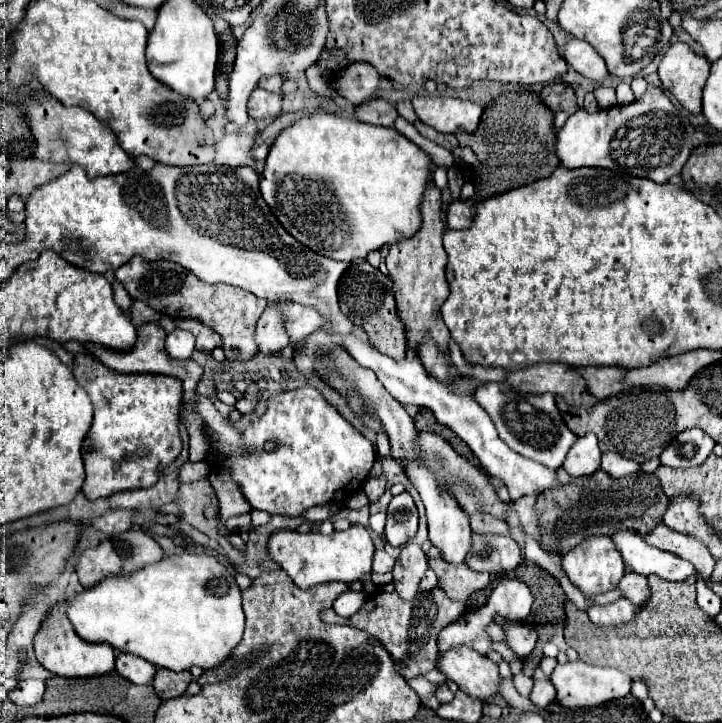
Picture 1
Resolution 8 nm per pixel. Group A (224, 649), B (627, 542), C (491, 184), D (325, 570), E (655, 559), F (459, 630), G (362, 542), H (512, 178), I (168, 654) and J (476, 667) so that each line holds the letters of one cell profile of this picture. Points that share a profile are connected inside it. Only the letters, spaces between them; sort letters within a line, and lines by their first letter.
A I
B E
C H
D G
F
J

